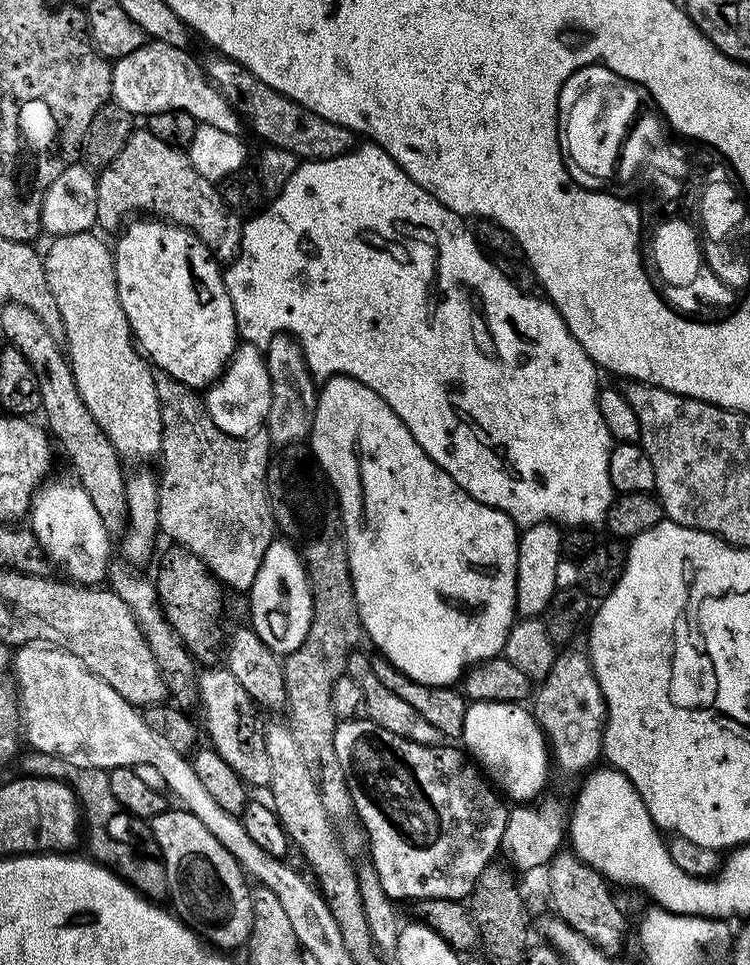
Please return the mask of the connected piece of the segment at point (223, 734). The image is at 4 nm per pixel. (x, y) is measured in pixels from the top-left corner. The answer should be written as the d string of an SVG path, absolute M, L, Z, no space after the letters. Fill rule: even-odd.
M227 667L208 668L204 673L197 675L194 688L200 691L200 704L204 707L204 724L208 727L208 736L211 747L216 753L244 779L244 783L253 789L267 789L272 783L272 767L270 758L264 749L265 729L260 728L260 720L256 717L257 705L252 695L230 674Z

